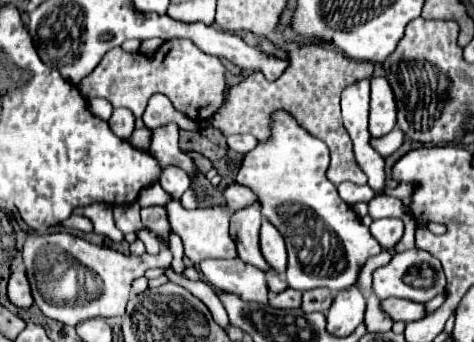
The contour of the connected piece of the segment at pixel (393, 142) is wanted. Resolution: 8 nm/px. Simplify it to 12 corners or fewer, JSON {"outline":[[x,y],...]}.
{"outline":[[393,129],[369,143],[383,157],[397,151],[403,143],[403,131]]}

